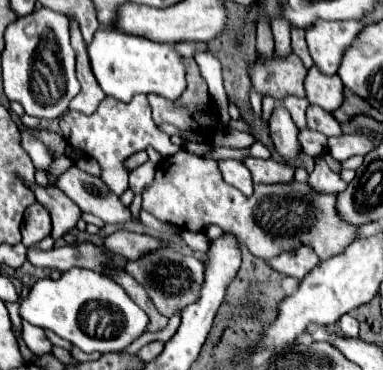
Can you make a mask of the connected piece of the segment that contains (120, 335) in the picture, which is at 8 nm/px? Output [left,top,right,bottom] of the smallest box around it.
[20,268,148,352]

